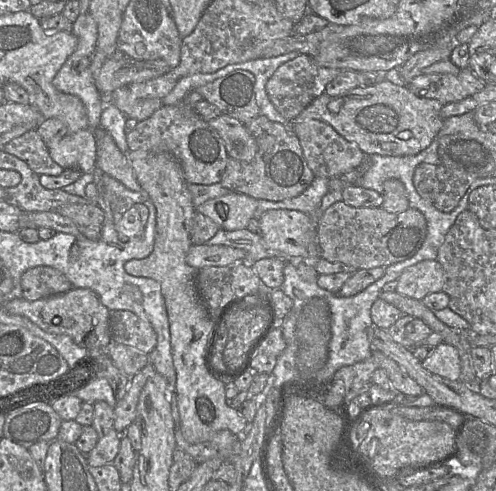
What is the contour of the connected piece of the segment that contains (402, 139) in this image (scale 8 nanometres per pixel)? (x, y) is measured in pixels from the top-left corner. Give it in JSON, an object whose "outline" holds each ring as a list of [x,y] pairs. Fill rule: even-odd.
{"outline":[[[381,79],[374,85],[356,87],[337,96],[323,93],[308,105],[296,120],[315,119],[327,123],[346,140],[356,143],[365,155],[410,156],[426,149],[436,138],[444,122],[440,116],[442,107],[437,100],[415,95],[408,86],[399,86]]]}

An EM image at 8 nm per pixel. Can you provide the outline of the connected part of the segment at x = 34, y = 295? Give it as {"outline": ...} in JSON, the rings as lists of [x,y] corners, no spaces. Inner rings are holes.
{"outline":[[[50,266],[30,268],[21,276],[22,298],[28,301],[63,294],[72,288],[73,285],[68,278]]]}

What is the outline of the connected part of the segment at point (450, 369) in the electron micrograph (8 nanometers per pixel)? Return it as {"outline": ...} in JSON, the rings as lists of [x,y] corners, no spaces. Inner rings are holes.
{"outline":[[[441,342],[435,346],[432,352],[421,361],[422,367],[429,372],[441,376],[450,381],[460,378],[459,355],[453,346]]]}

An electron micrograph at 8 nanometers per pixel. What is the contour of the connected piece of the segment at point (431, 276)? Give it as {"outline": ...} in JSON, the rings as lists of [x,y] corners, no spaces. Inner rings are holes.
{"outline":[[[424,260],[407,267],[397,279],[395,292],[422,300],[426,295],[442,291],[444,273],[437,260]]]}

